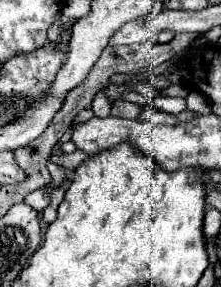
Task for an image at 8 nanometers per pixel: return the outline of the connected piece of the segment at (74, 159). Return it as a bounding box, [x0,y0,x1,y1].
[49,151,87,171]

